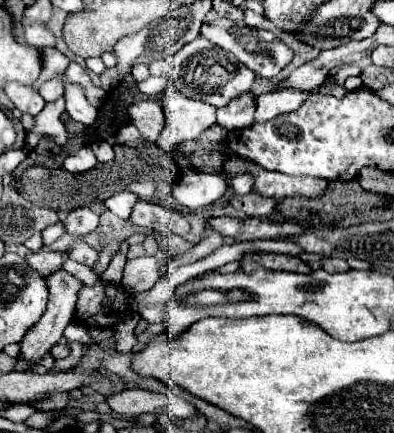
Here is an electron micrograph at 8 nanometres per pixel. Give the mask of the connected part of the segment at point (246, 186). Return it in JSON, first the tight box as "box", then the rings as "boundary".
{"box":[231,173,253,195],"boundary":[[[250,173],[235,176],[231,180],[231,185],[237,195],[245,195],[253,189],[253,177]]]}

